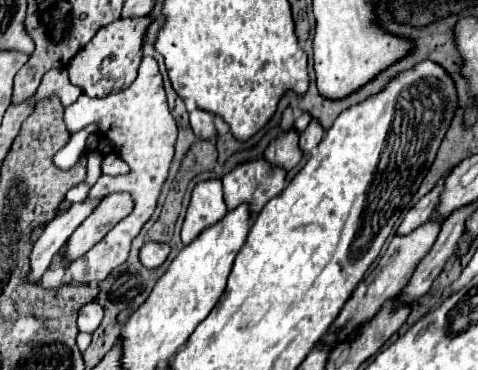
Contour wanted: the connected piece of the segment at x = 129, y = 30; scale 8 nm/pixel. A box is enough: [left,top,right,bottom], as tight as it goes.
[67,17,149,97]

